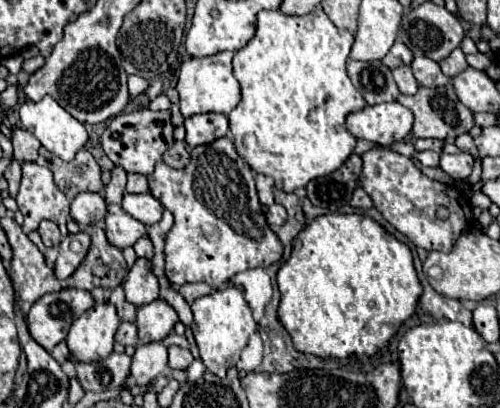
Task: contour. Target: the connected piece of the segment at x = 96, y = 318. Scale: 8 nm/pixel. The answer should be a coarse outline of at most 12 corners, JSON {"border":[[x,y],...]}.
{"border":[[94,305],[66,337],[76,363],[112,353],[114,305]]}

